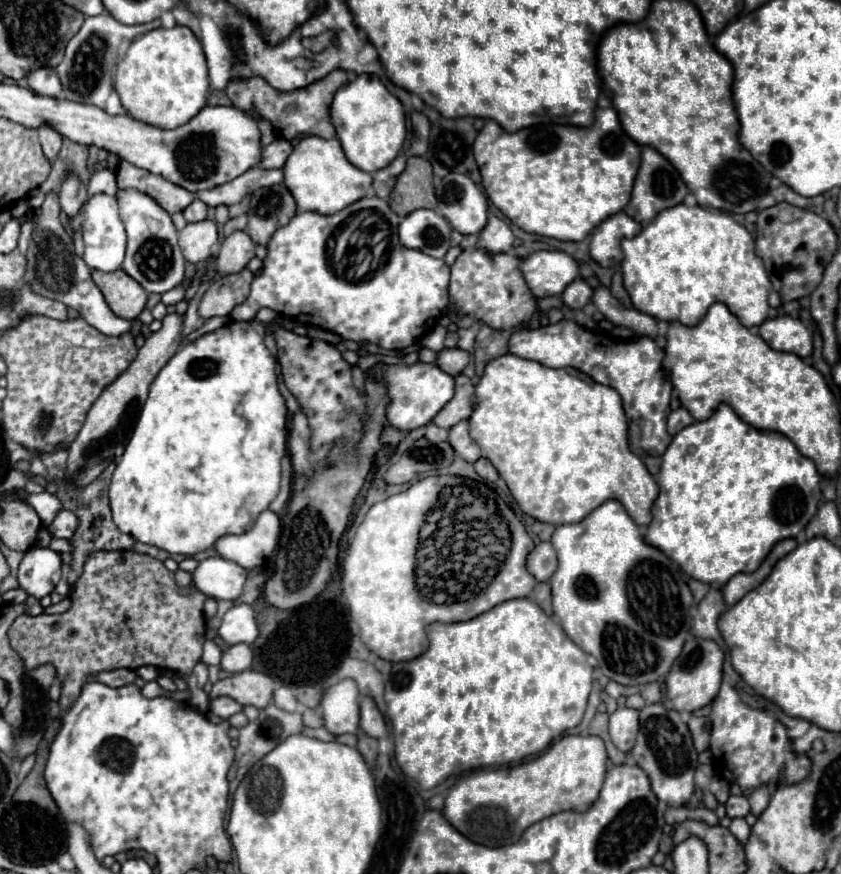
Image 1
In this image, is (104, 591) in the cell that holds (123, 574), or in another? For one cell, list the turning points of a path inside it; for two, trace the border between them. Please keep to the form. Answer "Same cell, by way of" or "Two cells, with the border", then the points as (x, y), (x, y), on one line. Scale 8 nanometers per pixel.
Same cell, by way of (121, 591)

